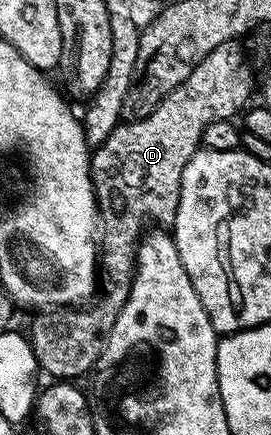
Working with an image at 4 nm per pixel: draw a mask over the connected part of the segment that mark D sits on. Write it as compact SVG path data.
M239 42L223 43L213 49L205 59L194 69L194 73L190 73L190 77L186 77L186 81L182 81L182 85L178 85L178 89L174 89L168 94L164 100L158 105L158 109L154 109L154 113L150 113L141 119L121 122L119 127L114 129L114 133L110 133L110 137L106 137L106 141L100 144L91 152L92 160L92 191L96 195L96 210L98 212L98 223L102 228L102 250L98 255L98 283L101 288L104 287L108 291L112 291L112 303L96 303L89 302L87 305L77 305L74 307L57 307L55 309L44 309L39 312L40 315L32 323L32 333L30 332L30 340L36 358L37 365L41 372L44 371L56 381L76 381L79 375L87 376L93 370L98 361L98 357L102 353L102 349L106 345L106 341L110 337L110 329L114 329L114 321L116 315L122 313L122 305L126 305L128 294L132 288L132 276L136 274L136 249L142 238L142 232L149 225L171 225L176 219L176 210L178 209L178 197L180 196L180 186L182 185L182 169L186 169L186 165L190 161L190 157L194 157L194 153L201 150L204 130L206 125L210 125L219 119L235 120L249 106L252 91L254 95L254 75L252 79L252 67L248 64L248 59L244 56L244 51L240 48Z

